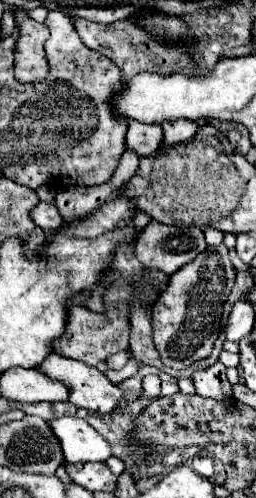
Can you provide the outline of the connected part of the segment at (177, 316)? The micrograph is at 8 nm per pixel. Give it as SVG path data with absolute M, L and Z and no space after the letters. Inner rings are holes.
M224 244L218 248L208 248L196 256L196 260L188 262L170 276L170 284L156 302L152 314L152 340L164 366L172 370L186 370L194 362L212 354L212 346L222 332L222 312L234 280L236 272Z

